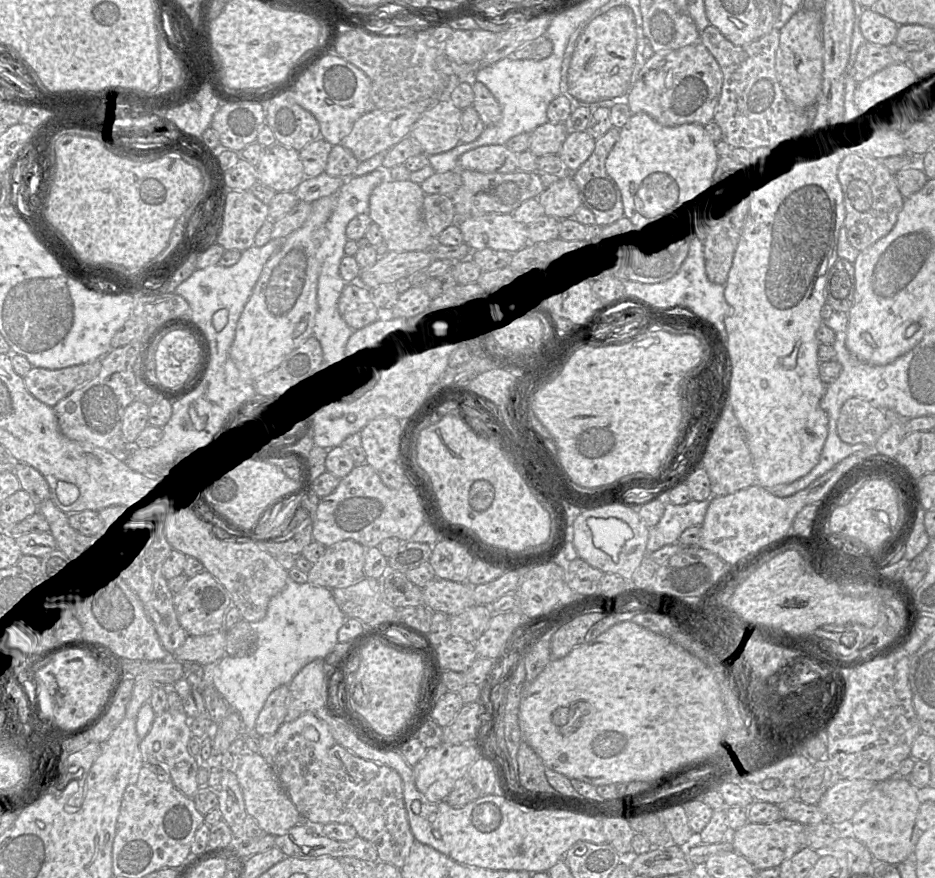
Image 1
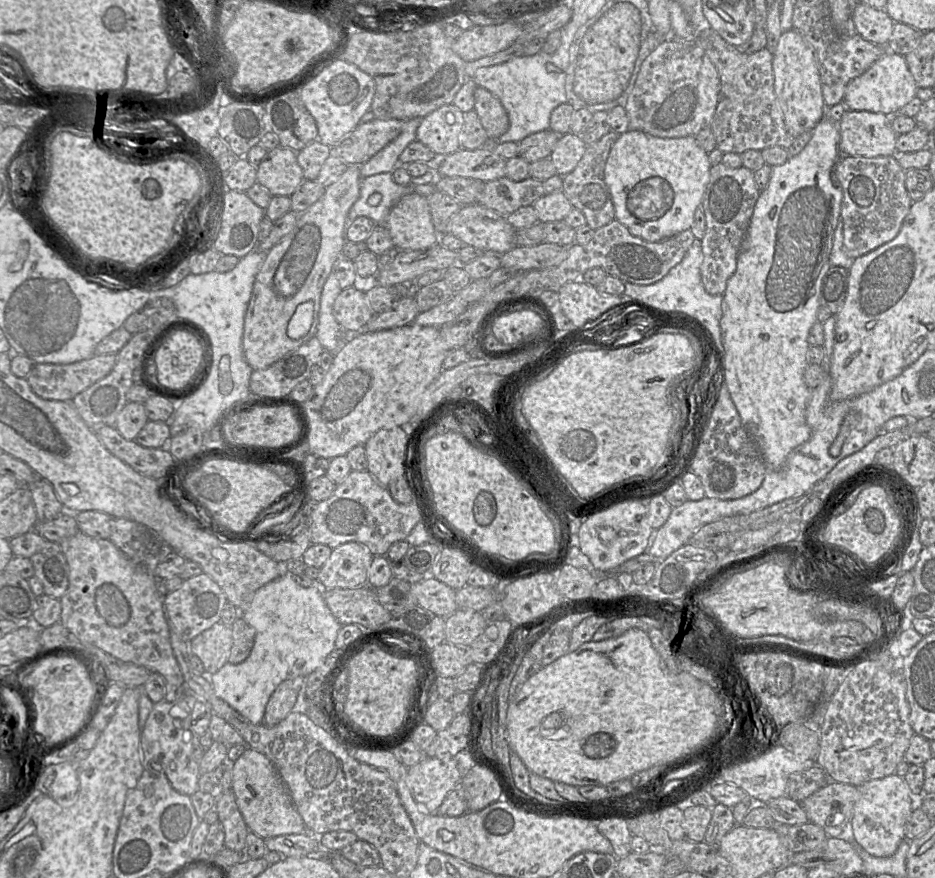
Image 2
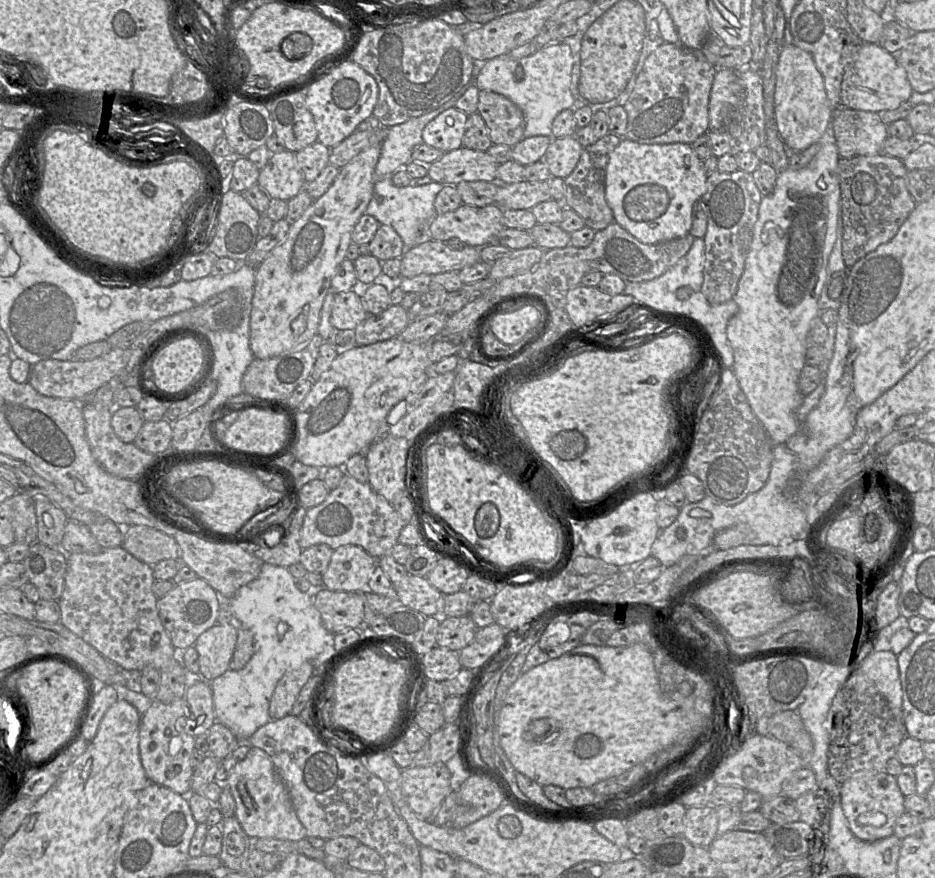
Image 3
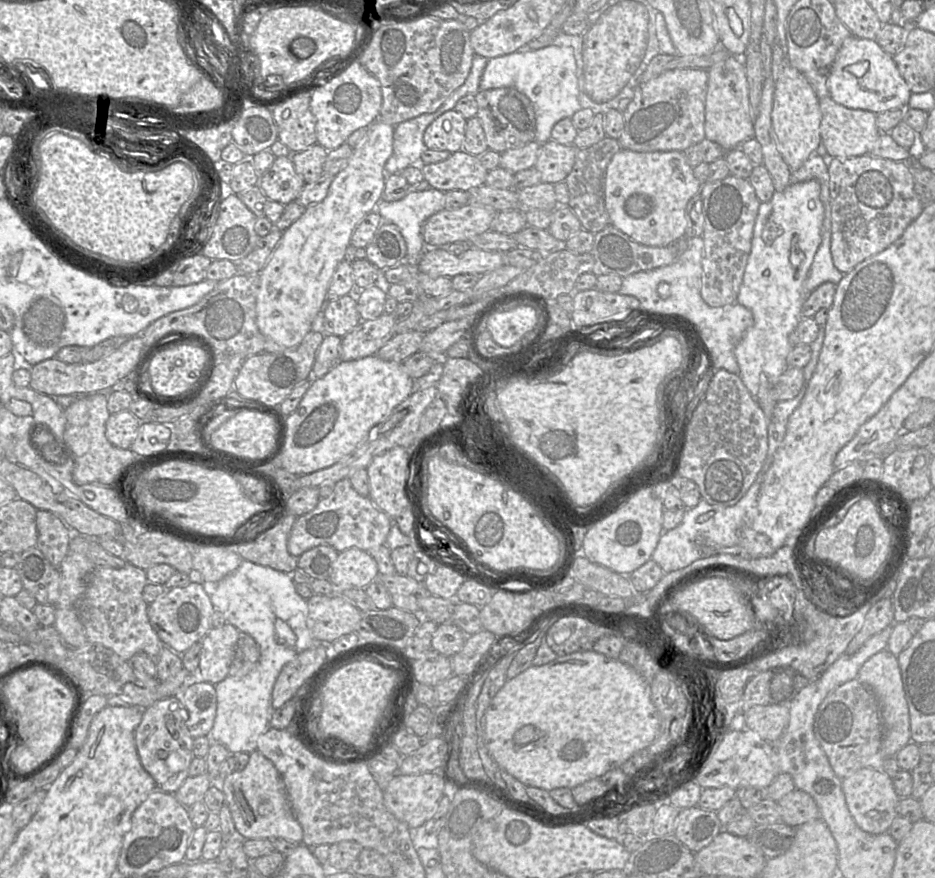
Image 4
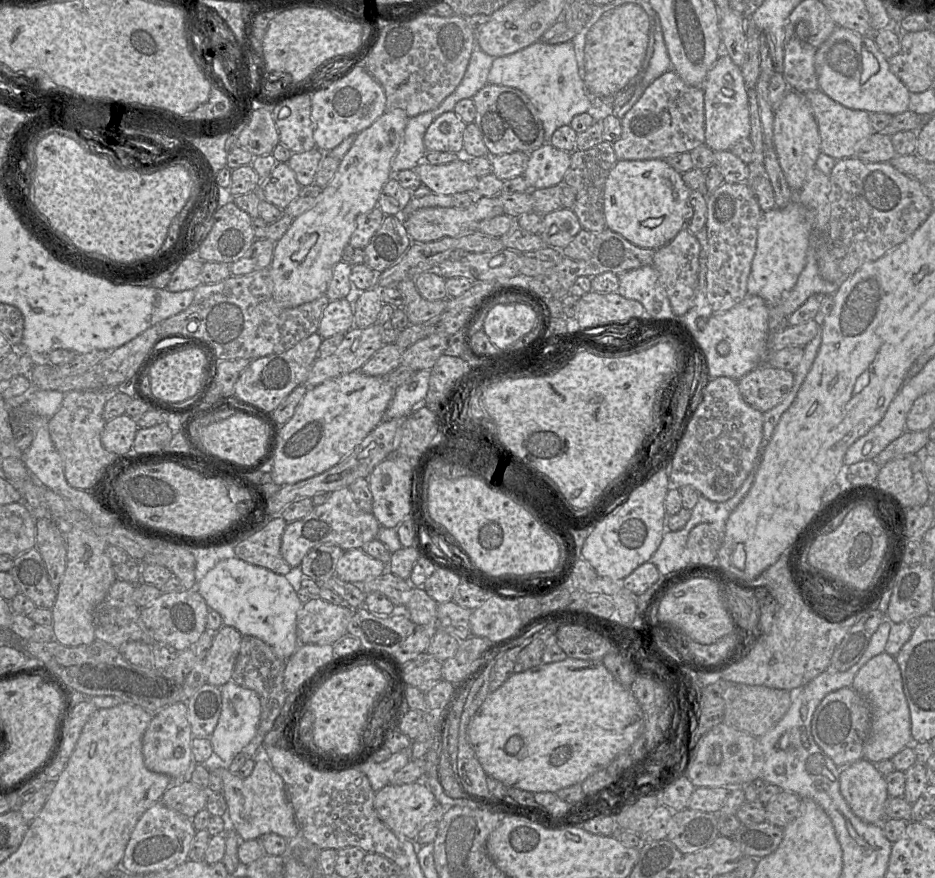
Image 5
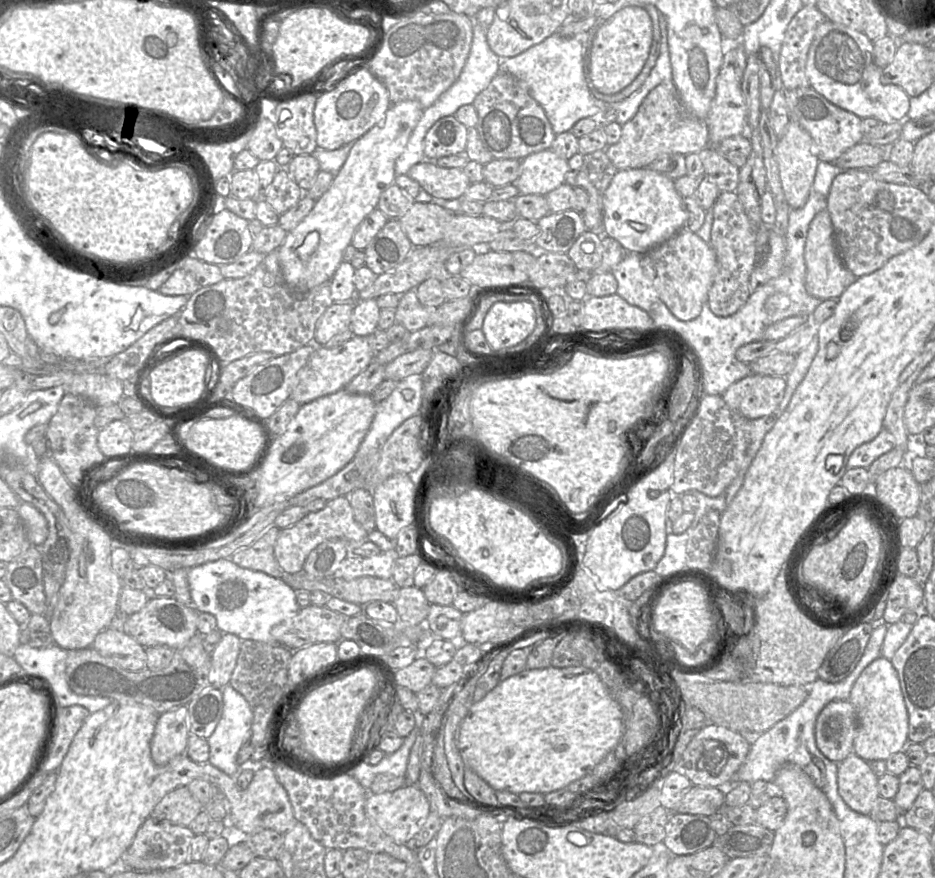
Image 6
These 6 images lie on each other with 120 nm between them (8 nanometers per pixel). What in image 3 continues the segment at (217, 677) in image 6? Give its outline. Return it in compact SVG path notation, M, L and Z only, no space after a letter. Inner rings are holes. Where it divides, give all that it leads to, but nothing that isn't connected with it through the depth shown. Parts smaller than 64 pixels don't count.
M215 624L195 641L203 680L213 681L229 669L236 647L237 629L233 625Z

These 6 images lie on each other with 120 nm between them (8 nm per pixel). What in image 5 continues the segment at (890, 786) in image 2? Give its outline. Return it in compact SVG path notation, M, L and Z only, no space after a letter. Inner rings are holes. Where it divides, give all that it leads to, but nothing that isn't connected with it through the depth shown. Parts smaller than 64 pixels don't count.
M860 759L840 769L840 792L852 812L866 823L881 824L889 794L876 764Z

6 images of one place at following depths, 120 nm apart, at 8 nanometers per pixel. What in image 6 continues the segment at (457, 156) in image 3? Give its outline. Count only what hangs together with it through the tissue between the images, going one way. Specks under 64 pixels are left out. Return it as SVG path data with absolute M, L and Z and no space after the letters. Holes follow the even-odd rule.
M427 159L415 164L407 174L436 198L461 199L471 184L463 169L444 168Z

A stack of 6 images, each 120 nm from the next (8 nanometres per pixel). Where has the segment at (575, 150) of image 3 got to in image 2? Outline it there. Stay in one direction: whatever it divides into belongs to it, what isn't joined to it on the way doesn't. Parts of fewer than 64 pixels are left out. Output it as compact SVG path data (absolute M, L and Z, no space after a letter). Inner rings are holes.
M568 132L560 135L550 158L560 176L565 176L577 166L583 157L587 144L578 134Z

